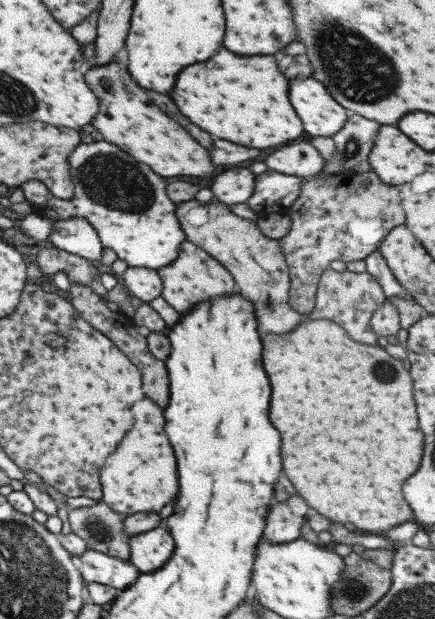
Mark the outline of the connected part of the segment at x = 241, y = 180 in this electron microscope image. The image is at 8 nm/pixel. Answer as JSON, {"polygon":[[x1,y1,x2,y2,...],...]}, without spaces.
{"polygon":[[231,169,213,179,213,195,222,204,245,203,255,187,255,175,249,169]]}

